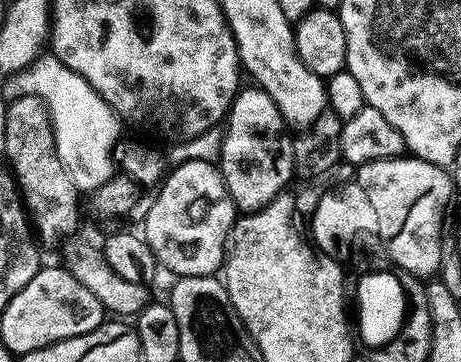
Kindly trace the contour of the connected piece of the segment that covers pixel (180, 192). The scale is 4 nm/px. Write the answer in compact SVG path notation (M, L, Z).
M212 162L176 164L166 173L157 191L147 221L141 227L156 260L175 278L216 275L223 267L231 228L237 219L235 203L218 167Z

